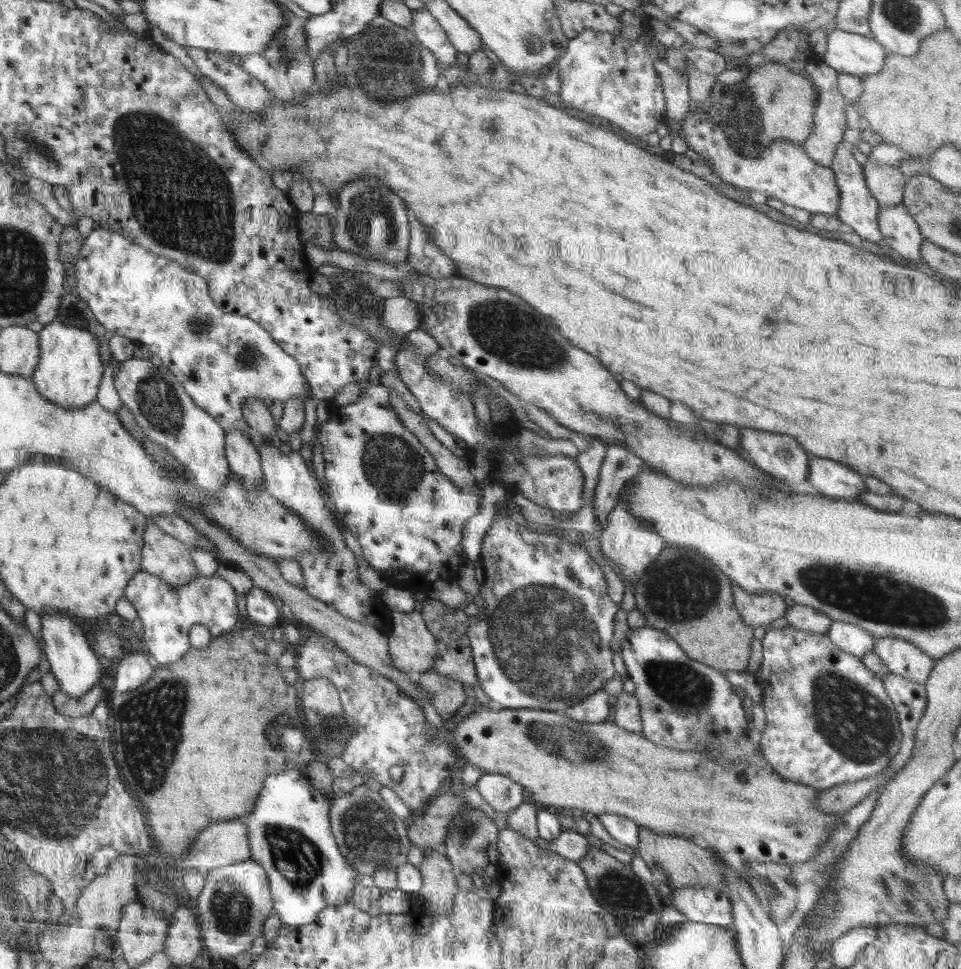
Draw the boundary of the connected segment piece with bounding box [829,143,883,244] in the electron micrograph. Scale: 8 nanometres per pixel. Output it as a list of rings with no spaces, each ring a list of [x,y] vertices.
[[[839,144],[837,146],[832,164],[829,166],[834,173],[836,184],[840,191],[840,200],[838,210],[835,212],[837,217],[848,224],[858,236],[864,240],[883,244],[883,236],[880,233],[878,226],[878,213],[881,209],[879,202],[869,193],[865,183],[863,167],[856,161],[854,155],[850,151],[850,146],[847,144]]]

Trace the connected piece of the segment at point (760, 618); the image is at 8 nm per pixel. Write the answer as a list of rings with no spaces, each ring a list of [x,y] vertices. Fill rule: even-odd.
[[[733,584],[733,599],[744,624],[753,628],[765,627],[782,618],[788,606],[783,596],[772,593],[754,594]]]

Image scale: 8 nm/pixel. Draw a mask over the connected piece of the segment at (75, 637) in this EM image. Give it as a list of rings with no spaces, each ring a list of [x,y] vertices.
[[[66,611],[41,614],[41,623],[44,658],[48,660],[50,672],[59,682],[58,690],[79,699],[80,696],[86,695],[100,678],[98,658],[92,652],[82,627],[78,628]]]

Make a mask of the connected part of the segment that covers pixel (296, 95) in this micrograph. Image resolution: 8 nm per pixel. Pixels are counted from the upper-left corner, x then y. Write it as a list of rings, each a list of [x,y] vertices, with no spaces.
[[[277,2],[281,6],[280,12],[284,14],[284,20],[286,20],[286,25],[274,35],[274,38],[269,42],[267,47],[264,49],[264,52],[255,52],[254,54],[248,54],[245,57],[241,58],[242,65],[241,67],[249,72],[254,78],[257,78],[262,85],[268,89],[274,98],[279,99],[284,102],[299,102],[314,92],[315,85],[315,72],[313,69],[313,61],[307,55],[307,46],[305,36],[306,29],[304,25],[300,24],[300,20],[295,18],[295,15],[291,10],[284,7],[281,3]]]

